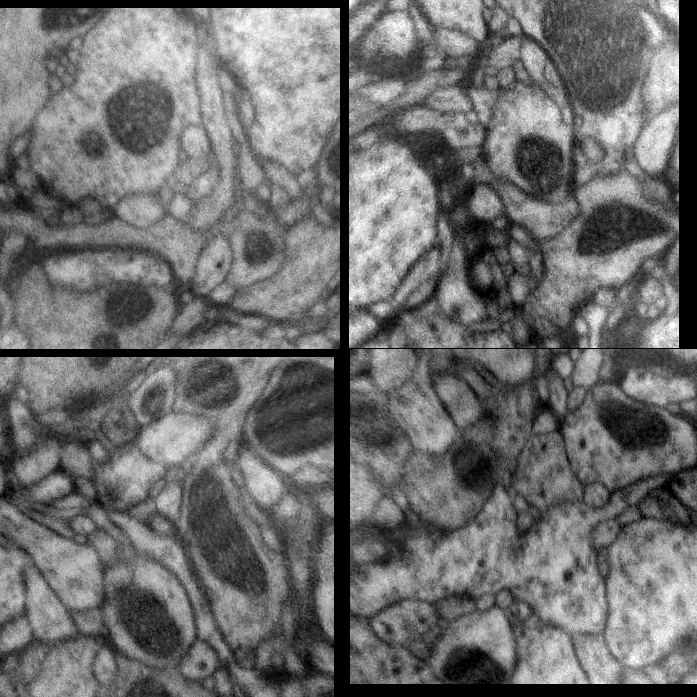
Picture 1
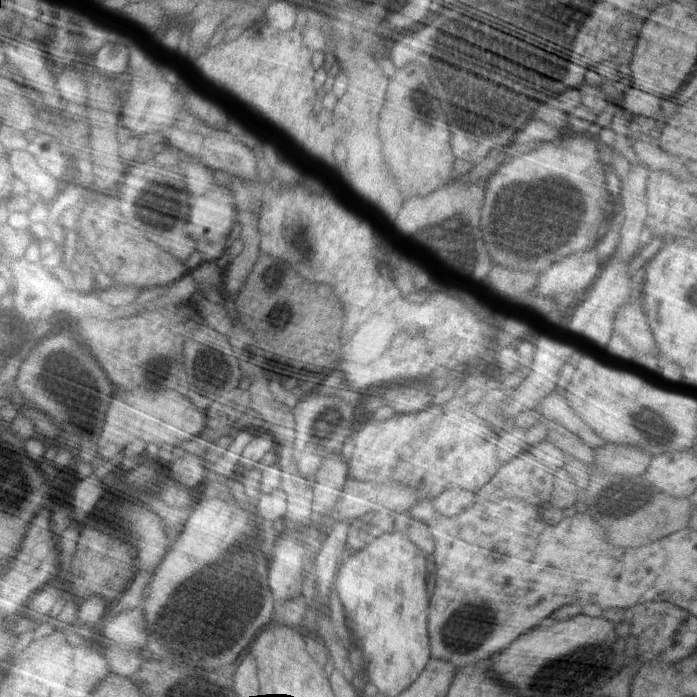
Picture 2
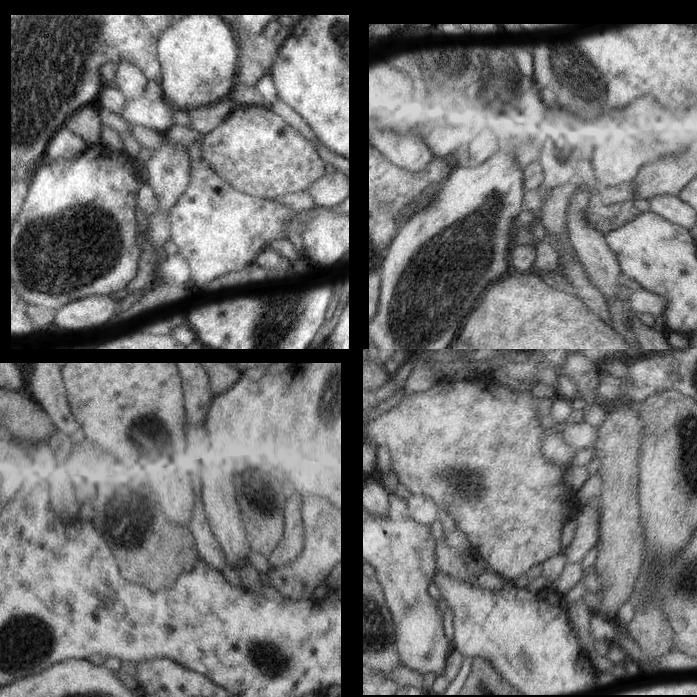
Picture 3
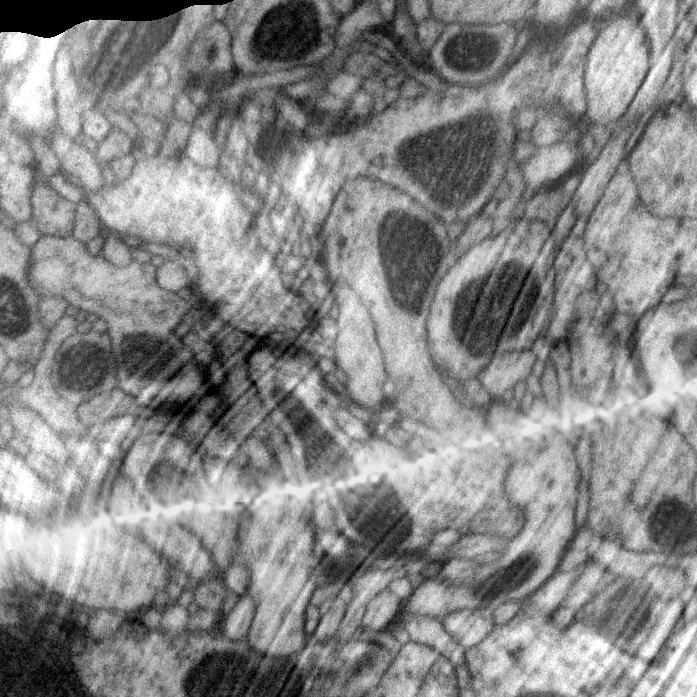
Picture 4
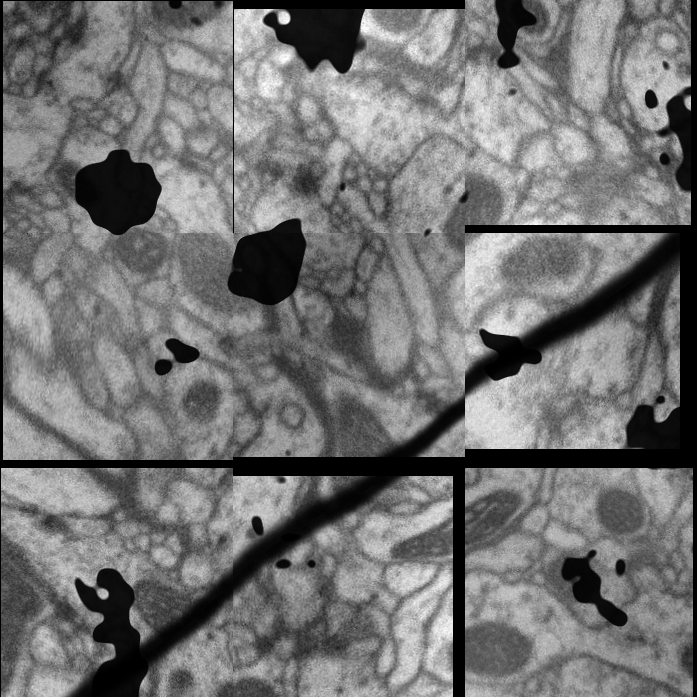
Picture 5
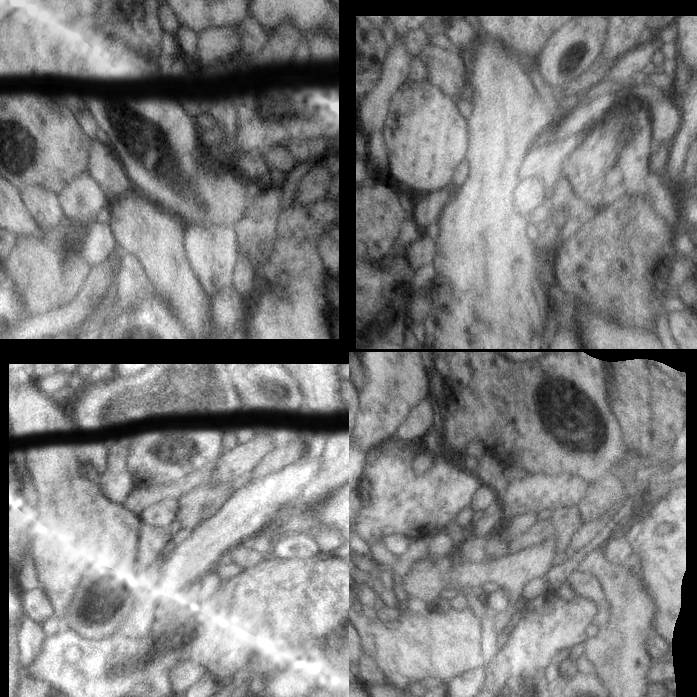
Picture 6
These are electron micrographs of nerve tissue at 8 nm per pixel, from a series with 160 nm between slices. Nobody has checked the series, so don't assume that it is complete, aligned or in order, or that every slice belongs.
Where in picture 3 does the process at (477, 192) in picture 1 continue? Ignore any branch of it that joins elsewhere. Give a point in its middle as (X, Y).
(90, 312)

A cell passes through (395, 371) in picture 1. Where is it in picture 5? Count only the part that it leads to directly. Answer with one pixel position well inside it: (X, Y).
(649, 384)

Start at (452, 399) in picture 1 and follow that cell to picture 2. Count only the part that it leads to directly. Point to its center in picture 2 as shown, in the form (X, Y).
(613, 459)

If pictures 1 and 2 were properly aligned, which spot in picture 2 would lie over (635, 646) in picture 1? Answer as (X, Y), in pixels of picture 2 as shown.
(401, 666)

